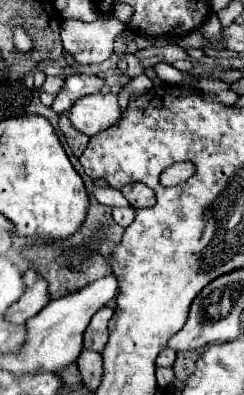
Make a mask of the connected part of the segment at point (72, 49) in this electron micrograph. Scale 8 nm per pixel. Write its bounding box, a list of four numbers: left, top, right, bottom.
[60,17,124,65]

